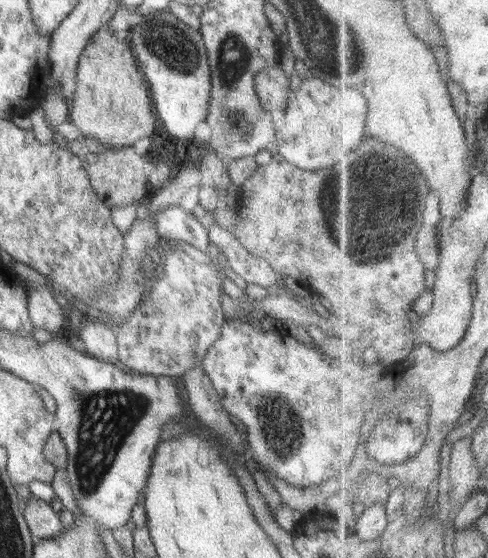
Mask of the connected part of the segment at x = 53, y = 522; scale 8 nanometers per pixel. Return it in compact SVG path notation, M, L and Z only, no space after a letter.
M31 496L22 505L22 515L30 533L41 540L53 539L65 533L60 521L60 513L52 509L50 503Z

